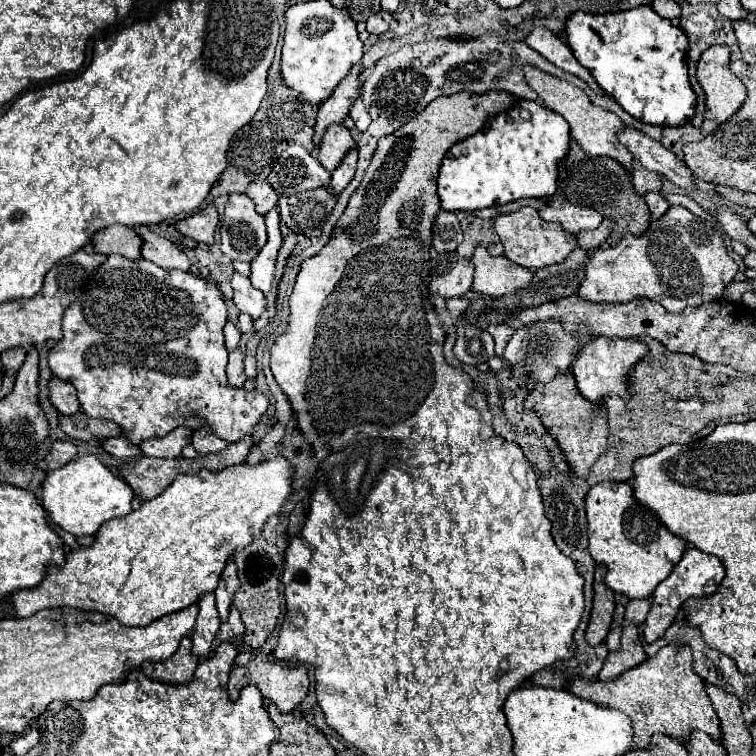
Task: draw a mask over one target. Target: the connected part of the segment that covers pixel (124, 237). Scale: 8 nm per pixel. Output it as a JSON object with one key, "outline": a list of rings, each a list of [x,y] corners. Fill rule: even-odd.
{"outline":[[[114,224],[108,226],[100,232],[92,234],[92,246],[96,252],[108,256],[108,254],[122,254],[130,260],[138,260],[140,258],[140,246],[142,240],[140,236],[136,236],[134,228],[122,226],[122,224]]]}

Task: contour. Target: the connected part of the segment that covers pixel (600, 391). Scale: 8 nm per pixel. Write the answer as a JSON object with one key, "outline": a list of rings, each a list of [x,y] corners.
{"outline":[[[594,336],[586,348],[580,348],[576,362],[572,364],[572,372],[576,378],[576,386],[592,402],[604,402],[606,394],[616,394],[624,400],[630,400],[630,392],[626,388],[626,374],[634,364],[646,356],[646,344],[634,338],[606,338],[606,336]]]}

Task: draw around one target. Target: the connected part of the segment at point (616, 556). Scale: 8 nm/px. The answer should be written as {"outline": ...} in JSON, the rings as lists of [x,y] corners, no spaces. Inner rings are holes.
{"outline":[[[600,482],[586,494],[588,552],[594,562],[608,568],[604,584],[628,598],[648,598],[668,578],[686,550],[686,542],[674,536],[650,510],[634,498],[628,482]]]}

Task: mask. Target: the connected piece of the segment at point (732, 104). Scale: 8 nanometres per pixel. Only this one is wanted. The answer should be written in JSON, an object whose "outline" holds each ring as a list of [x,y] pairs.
{"outline":[[[710,46],[698,60],[698,70],[696,70],[696,78],[698,84],[702,86],[704,94],[706,94],[706,112],[704,112],[704,122],[700,126],[702,134],[710,134],[712,130],[716,130],[722,122],[726,122],[734,112],[738,112],[738,108],[744,104],[746,100],[746,88],[744,84],[740,84],[740,80],[730,72],[728,68],[730,64],[730,48],[724,46]]]}

